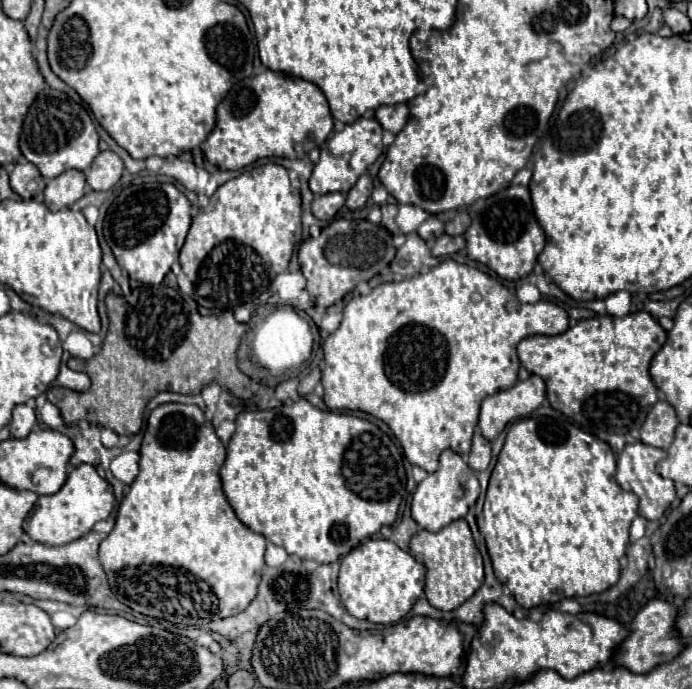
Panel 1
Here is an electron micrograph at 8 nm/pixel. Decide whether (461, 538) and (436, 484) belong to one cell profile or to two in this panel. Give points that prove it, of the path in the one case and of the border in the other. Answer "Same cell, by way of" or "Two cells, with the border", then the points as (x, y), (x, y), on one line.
Two cells, with the border (420, 528), (436, 533), (457, 519), (467, 518)

